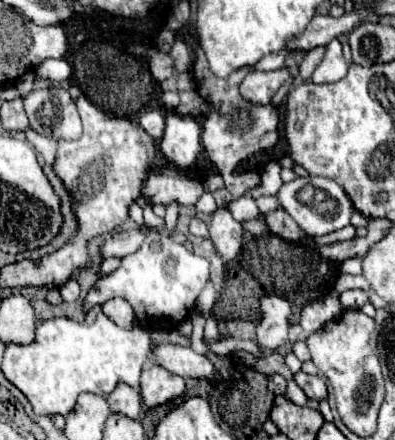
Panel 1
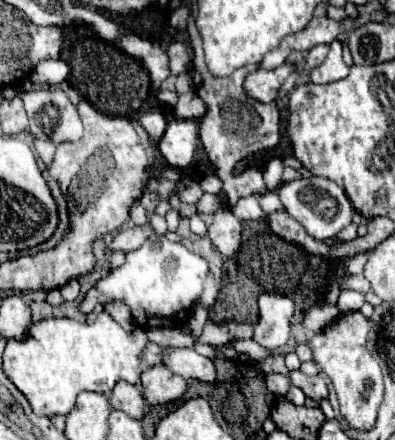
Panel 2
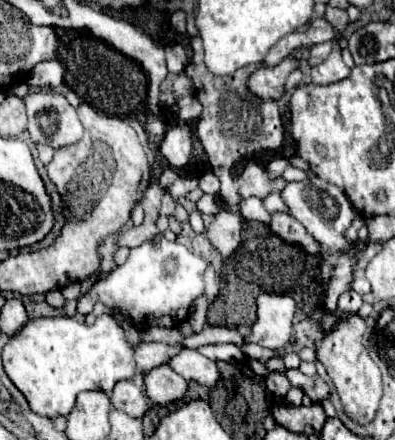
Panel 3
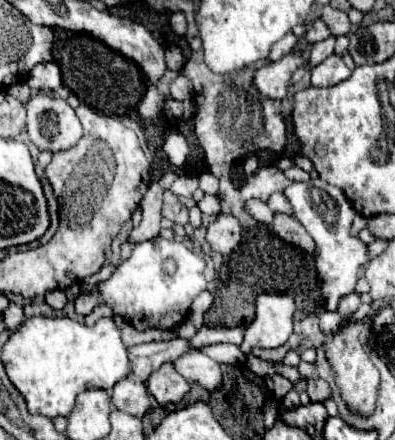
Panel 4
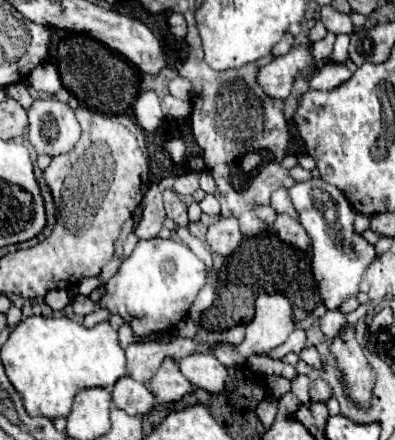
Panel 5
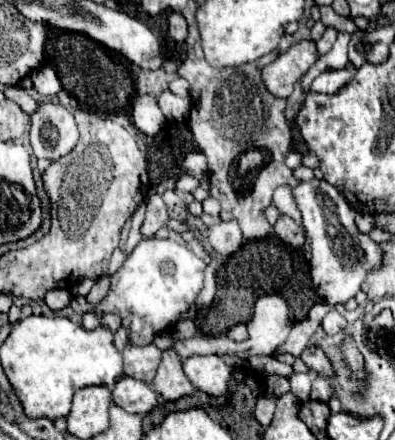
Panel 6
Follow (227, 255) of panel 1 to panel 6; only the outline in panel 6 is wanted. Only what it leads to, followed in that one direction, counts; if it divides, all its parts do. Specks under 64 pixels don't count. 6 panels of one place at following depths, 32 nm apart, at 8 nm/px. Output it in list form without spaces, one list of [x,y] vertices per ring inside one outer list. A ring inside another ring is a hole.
[[[230,220],[230,222],[220,222],[212,226],[208,232],[208,242],[214,248],[214,252],[222,256],[234,254],[242,246],[242,232],[238,228],[238,222]]]

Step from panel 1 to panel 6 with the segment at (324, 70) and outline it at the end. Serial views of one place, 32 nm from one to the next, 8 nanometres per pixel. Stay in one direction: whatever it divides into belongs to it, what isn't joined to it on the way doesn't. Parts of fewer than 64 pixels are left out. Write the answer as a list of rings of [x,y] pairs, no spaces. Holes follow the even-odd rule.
[[[326,70],[326,72],[322,72],[322,76],[318,76],[318,80],[312,82],[312,92],[332,94],[332,92],[338,92],[340,88],[344,88],[344,84],[348,84],[348,80],[352,80],[352,74],[348,70]]]

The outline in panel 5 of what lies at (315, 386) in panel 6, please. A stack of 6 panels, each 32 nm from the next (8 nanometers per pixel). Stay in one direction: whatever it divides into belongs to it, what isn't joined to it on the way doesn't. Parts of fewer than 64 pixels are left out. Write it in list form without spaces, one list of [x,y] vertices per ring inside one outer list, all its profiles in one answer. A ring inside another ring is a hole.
[[[320,376],[314,378],[312,384],[310,384],[310,400],[314,400],[314,402],[326,402],[330,396],[332,396],[332,388],[328,386],[328,382],[322,380]]]

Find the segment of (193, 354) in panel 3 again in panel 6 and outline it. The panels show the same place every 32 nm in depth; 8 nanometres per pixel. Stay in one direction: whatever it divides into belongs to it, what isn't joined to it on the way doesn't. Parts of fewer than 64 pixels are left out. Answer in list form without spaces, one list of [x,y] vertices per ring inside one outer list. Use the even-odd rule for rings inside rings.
[[[190,356],[184,360],[184,374],[196,390],[208,396],[222,396],[228,390],[232,368],[220,356]]]

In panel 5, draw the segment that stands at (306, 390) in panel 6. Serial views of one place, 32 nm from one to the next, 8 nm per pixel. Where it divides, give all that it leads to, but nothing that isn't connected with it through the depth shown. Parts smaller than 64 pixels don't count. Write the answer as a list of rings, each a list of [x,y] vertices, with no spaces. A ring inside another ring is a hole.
[[[299,374],[296,380],[291,382],[291,391],[298,397],[302,404],[308,403],[310,401],[309,387],[310,378],[306,375]]]

